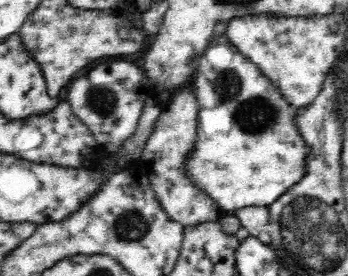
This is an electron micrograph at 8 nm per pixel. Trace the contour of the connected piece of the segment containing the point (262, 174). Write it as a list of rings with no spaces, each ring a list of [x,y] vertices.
[[[214,34],[208,39],[193,76],[199,105],[198,132],[202,132],[202,136],[198,134],[196,140],[198,156],[186,162],[188,172],[194,181],[196,176],[202,180],[202,189],[210,192],[210,197],[225,213],[244,207],[267,207],[306,176],[310,145],[296,123],[304,108],[291,104],[260,67],[230,43],[226,34]]]

